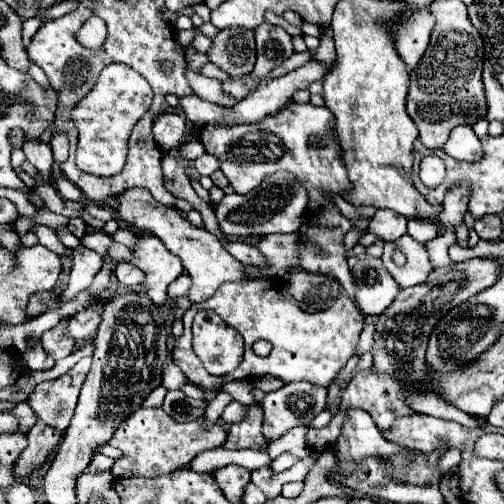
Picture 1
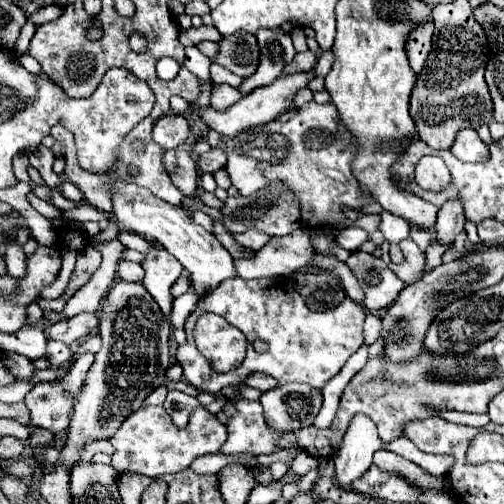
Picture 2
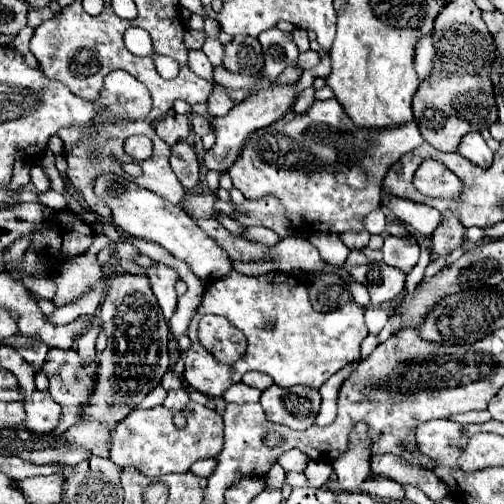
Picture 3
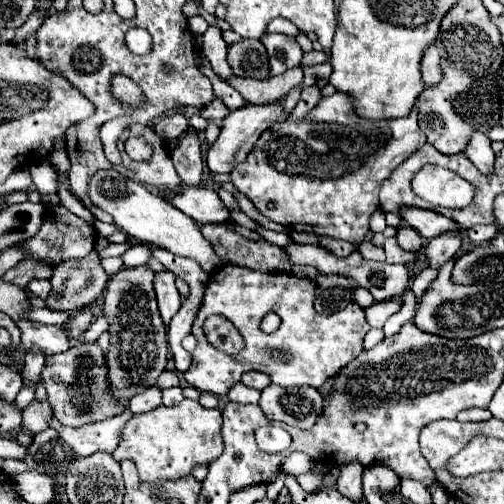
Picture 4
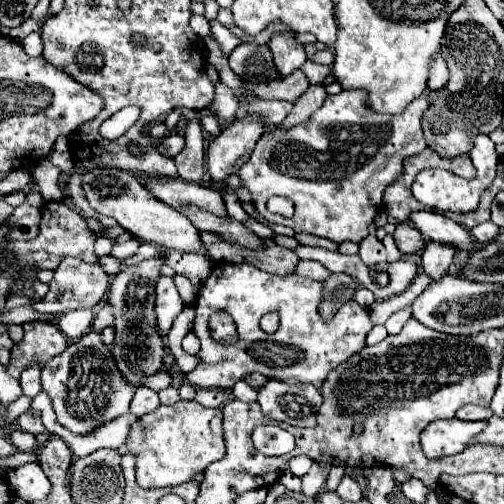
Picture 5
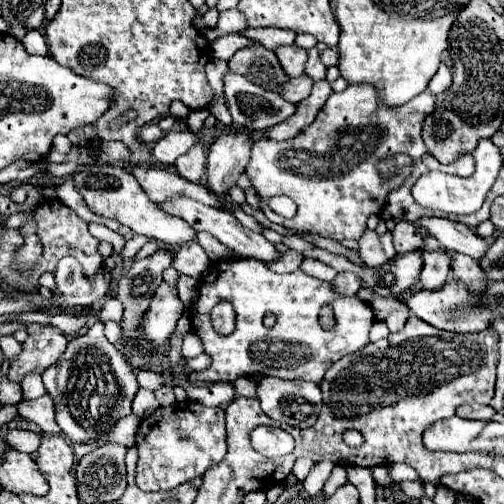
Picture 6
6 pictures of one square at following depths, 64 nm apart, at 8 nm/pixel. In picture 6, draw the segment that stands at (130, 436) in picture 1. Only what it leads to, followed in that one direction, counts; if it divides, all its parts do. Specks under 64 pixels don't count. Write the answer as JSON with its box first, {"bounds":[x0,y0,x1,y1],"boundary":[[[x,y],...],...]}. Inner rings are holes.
{"bounds":[136,402,226,490],"boundary":[[[176,402],[172,406],[160,406],[154,414],[144,418],[136,430],[136,448],[138,464],[144,474],[136,474],[136,484],[142,490],[172,490],[184,482],[190,482],[196,476],[202,476],[210,466],[218,464],[226,454],[226,428],[224,428],[224,410],[206,408],[198,402]]]}

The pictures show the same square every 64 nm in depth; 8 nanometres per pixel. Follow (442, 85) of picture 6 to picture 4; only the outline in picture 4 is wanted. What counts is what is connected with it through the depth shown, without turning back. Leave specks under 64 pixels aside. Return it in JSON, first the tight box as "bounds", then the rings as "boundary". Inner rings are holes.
{"bounds":[420,46,442,86],"boundary":[[[434,46],[426,48],[420,64],[422,64],[422,80],[424,80],[426,86],[428,86],[428,84],[438,84],[438,82],[442,80],[440,56],[438,56],[438,52],[436,52]]]}

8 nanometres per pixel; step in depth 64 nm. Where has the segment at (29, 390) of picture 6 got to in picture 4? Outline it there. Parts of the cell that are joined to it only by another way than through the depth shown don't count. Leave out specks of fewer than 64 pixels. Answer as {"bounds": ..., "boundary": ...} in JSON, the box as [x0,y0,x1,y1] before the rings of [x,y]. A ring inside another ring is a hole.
{"bounds":[24,352,44,388],"boundary":[[[28,352],[28,356],[24,356],[24,380],[30,388],[36,388],[44,360],[42,352]]]}

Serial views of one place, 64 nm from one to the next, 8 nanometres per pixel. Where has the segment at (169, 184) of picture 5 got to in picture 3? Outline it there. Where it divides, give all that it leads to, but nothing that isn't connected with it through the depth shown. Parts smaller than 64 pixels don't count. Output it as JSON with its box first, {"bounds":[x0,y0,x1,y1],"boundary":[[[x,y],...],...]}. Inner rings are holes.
{"bounds":[184,192,216,218],"boundary":[[[188,192],[184,198],[186,210],[192,214],[192,218],[214,218],[214,202],[216,194],[212,192]]]}

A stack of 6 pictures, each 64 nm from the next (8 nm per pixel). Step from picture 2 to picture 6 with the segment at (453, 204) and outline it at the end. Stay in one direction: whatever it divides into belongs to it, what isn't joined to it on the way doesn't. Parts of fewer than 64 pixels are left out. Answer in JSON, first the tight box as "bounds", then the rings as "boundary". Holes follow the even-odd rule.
{"bounds":[420,250,450,290],"boundary":[[[440,250],[422,252],[422,258],[424,258],[424,268],[420,274],[420,282],[428,290],[440,288],[448,280],[448,272],[450,272],[448,252],[440,252]]]}

